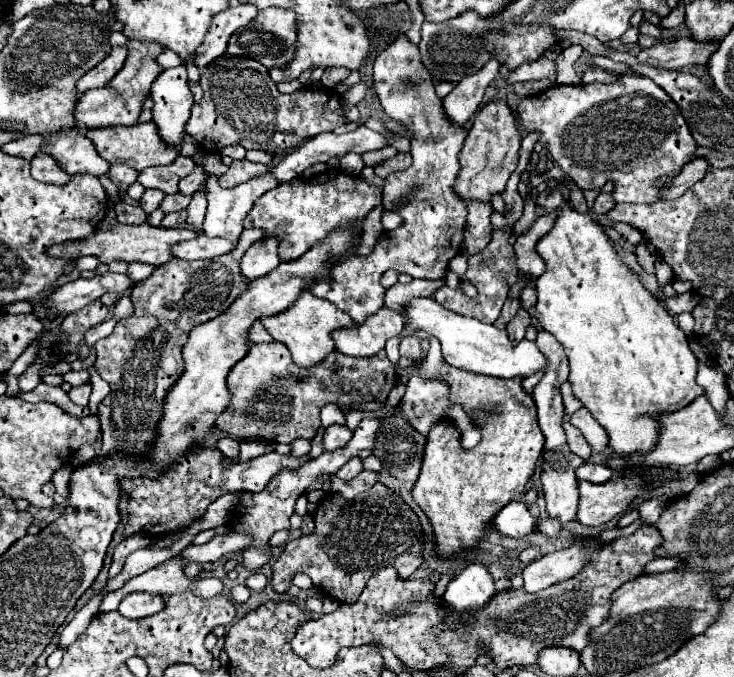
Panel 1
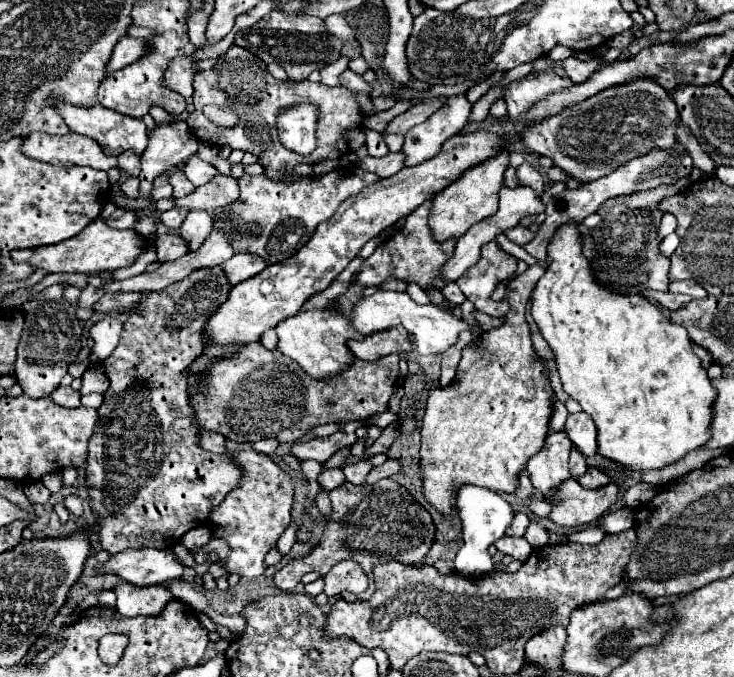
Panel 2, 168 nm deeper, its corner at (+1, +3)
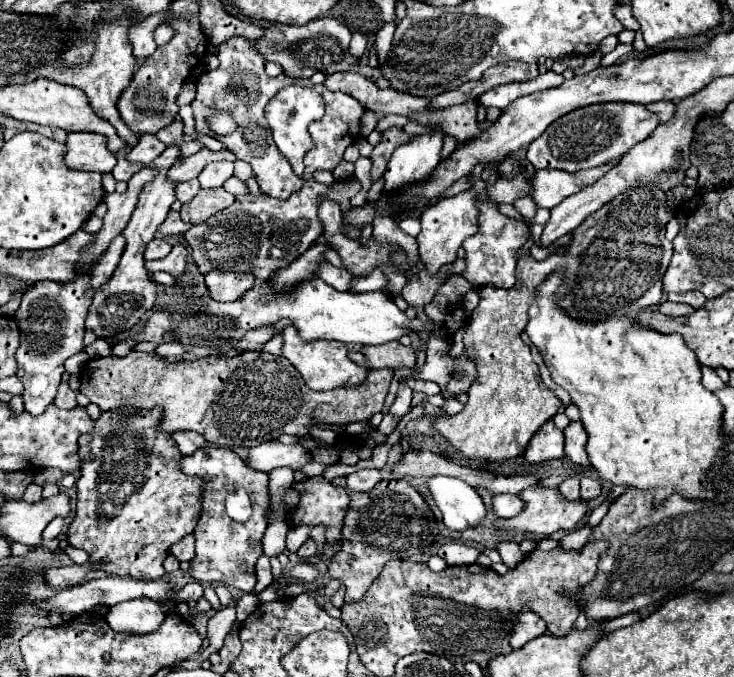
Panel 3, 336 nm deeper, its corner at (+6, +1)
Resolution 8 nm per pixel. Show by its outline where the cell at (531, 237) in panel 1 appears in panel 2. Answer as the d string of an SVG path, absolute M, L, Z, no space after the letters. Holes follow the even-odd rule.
M677 143L673 149L653 149L651 153L647 153L645 157L635 157L631 159L629 163L625 163L623 167L619 167L617 171L597 179L597 181L591 181L591 183L585 183L581 185L579 189L565 189L557 195L551 195L551 199L547 201L547 207L545 207L545 213L547 213L547 219L539 225L539 231L535 233L535 237L523 245L523 249L533 255L537 261L545 261L547 259L547 243L551 241L555 229L567 221L583 221L587 215L595 213L599 209L599 205L611 197L619 197L619 195L629 195L629 193L635 193L635 191L645 191L645 189L653 189L653 187L659 187L659 185L669 185L669 183L675 183L677 179L689 175L693 169L693 161L689 157L689 153L685 151L685 147L681 143Z

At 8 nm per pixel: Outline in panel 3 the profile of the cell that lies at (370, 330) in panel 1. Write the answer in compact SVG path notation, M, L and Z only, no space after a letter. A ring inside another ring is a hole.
M398 341L382 343L382 345L368 345L356 353L350 353L350 359L356 361L360 367L366 369L398 369L398 367L416 367L416 351L414 347L400 345Z

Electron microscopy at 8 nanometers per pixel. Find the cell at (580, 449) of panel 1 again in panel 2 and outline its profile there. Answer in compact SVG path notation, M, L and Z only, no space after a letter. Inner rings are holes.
M577 447L571 449L571 463L569 463L569 467L571 467L571 475L573 475L575 479L577 479L579 475L583 475L585 469L587 469L585 457L583 457L583 453L581 453Z

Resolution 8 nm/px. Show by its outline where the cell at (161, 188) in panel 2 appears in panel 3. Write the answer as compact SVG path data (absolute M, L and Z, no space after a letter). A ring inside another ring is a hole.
M202 149L200 153L196 155L190 155L184 159L184 163L180 165L174 165L170 171L168 171L168 179L172 181L190 181L194 177L200 175L200 171L212 163L212 161L236 161L236 155L232 155L228 149L222 149L222 151L210 151L210 149Z

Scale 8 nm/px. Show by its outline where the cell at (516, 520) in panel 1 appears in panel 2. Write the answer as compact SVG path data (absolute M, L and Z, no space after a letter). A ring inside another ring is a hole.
M465 485L459 489L457 511L459 511L461 525L463 525L465 545L459 549L455 557L455 567L457 567L457 573L477 581L477 577L483 577L485 573L493 571L493 563L491 563L491 555L487 553L487 547L505 535L505 531L509 529L515 517L515 511L499 493L483 489L483 487L475 487L475 485Z

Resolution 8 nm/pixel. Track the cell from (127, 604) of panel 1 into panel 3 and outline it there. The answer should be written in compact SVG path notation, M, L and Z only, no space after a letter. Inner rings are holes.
M132 599L118 603L106 615L106 621L112 631L126 635L148 635L158 631L166 615L160 609L158 601L152 599Z

